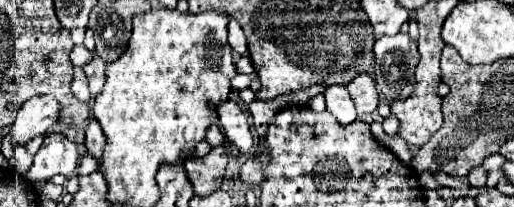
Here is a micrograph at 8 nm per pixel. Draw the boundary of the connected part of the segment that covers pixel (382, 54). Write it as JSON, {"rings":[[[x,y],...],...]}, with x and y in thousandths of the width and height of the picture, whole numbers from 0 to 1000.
{"rings":[[[788,155],[741,174],[730,203],[726,251],[726,377],[737,454],[745,454],[757,493],[792,473],[807,425],[807,329],[815,300],[811,203]]]}

